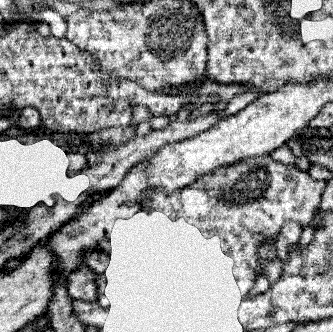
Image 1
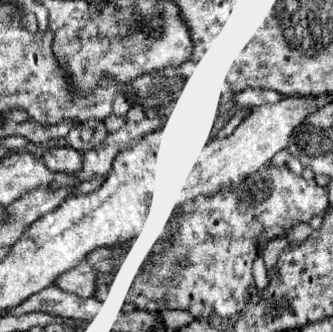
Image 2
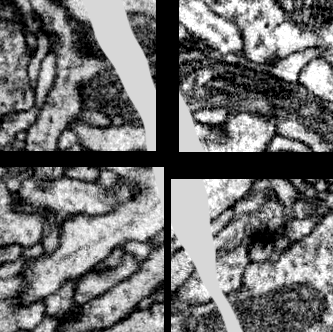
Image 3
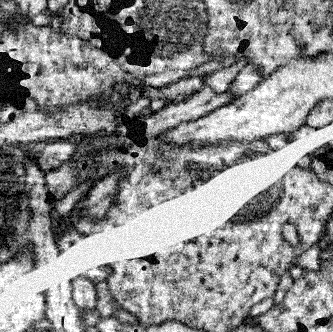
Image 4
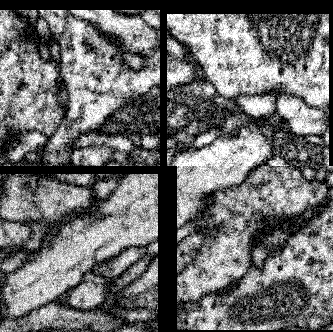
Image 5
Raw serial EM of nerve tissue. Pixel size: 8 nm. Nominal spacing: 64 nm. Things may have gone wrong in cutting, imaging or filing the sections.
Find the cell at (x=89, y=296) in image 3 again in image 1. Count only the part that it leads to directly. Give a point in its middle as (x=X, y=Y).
(x=82, y=286)

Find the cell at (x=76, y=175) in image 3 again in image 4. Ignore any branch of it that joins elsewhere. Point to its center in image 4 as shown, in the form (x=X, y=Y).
(x=57, y=152)

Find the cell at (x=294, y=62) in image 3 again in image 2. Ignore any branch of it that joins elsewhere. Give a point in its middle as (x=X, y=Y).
(x=249, y=97)

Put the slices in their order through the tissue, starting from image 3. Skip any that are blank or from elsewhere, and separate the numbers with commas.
3, 5, 2, 1, 4

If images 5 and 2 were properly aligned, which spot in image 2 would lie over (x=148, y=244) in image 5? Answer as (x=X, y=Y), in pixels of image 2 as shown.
(x=165, y=242)

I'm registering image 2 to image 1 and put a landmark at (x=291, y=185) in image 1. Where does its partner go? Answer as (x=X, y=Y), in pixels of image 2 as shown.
(x=299, y=190)

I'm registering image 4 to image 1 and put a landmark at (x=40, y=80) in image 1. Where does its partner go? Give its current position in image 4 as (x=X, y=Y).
(x=34, y=70)

